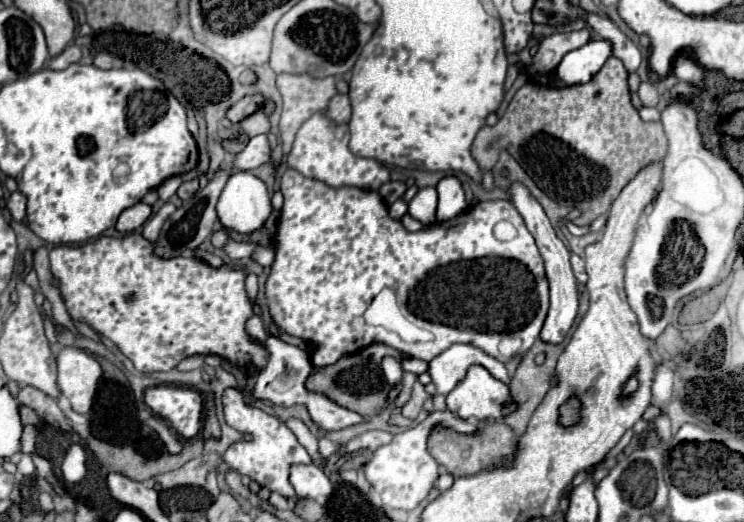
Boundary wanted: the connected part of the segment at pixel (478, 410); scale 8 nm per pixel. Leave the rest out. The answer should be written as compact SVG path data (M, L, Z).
M472 365L466 377L448 393L446 403L452 413L458 413L462 419L476 417L502 419L508 413L506 401L510 399L508 385L492 377L482 365Z

